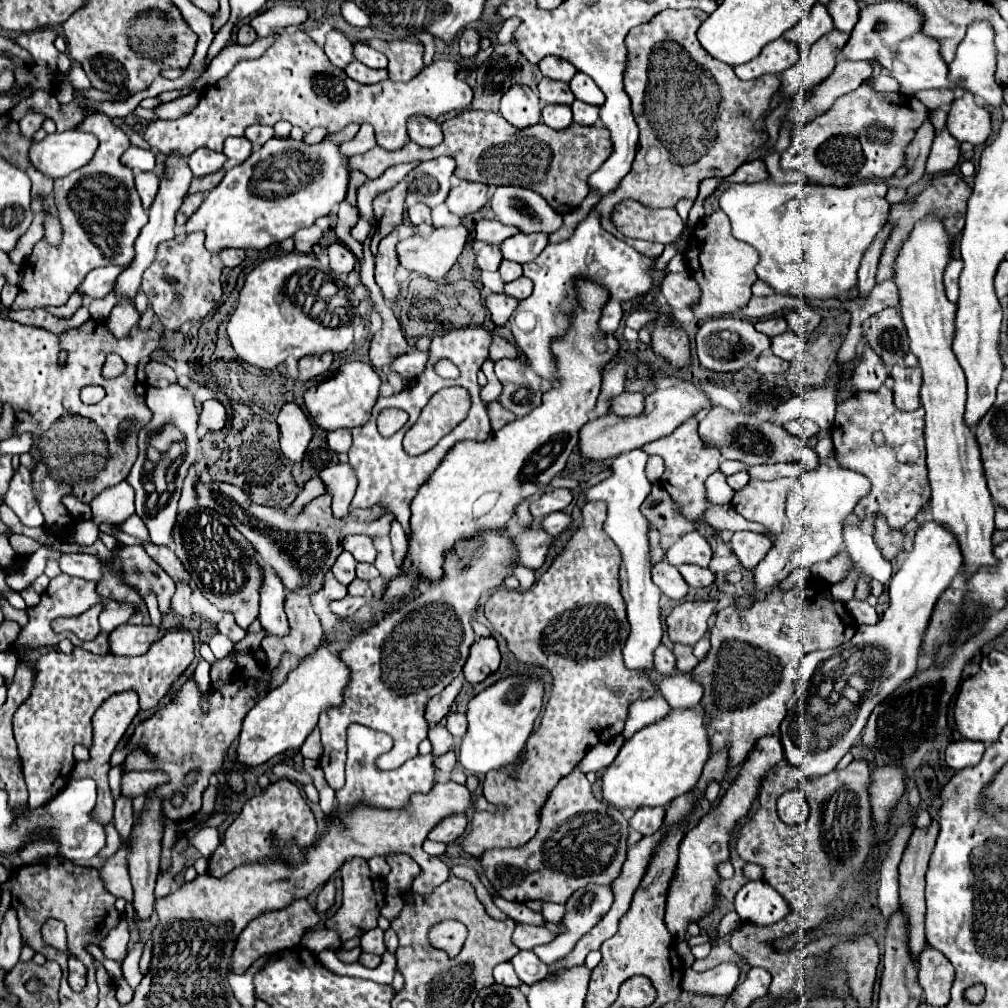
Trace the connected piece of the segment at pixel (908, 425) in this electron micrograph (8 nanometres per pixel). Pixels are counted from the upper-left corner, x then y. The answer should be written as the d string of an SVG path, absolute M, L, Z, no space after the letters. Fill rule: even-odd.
M882 386L876 392L860 392L846 402L838 404L832 430L836 458L840 466L864 474L870 480L870 492L864 500L858 500L854 514L858 520L874 522L882 514L892 530L906 526L914 514L930 498L928 474L926 474L926 448L924 448L924 408L914 412L902 412L892 402L892 390ZM882 430L886 436L884 446L872 442L872 432Z

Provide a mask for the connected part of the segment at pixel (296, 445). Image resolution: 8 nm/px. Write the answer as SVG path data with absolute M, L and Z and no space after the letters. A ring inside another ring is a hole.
M294 402L284 404L278 414L278 426L282 454L292 462L300 462L312 440L312 426L306 414Z

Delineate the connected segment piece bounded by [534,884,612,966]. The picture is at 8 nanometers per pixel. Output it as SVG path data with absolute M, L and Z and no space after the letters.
M590 884L590 888L584 886L584 888L576 890L576 892L568 898L568 902L566 902L564 906L566 906L566 914L564 914L564 918L560 920L560 926L564 926L564 932L558 932L552 942L534 948L534 954L536 954L546 966L552 966L552 964L556 964L558 960L562 960L564 956L568 956L568 952L572 952L572 948L578 944L578 940L580 940L582 936L586 936L586 934L594 928L594 924L598 924L598 920L600 920L600 918L610 910L610 906L612 906L612 890L610 890L610 886Z

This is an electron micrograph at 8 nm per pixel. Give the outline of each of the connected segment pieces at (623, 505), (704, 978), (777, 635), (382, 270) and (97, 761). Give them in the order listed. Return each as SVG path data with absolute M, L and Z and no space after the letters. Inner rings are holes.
M634 448L632 452L624 452L616 456L610 464L610 476L594 486L580 488L579 482L566 477L555 477L551 486L553 488L568 488L582 493L587 502L604 500L608 504L608 516L604 522L604 532L616 542L616 546L622 552L622 566L620 566L620 584L622 584L622 596L626 600L628 610L628 622L630 622L630 636L624 646L624 662L628 668L652 672L654 670L654 650L660 646L662 640L662 624L660 624L660 588L650 578L650 560L648 560L648 538L646 532L650 528L648 520L640 514L640 504L650 494L650 482L646 478L644 466L646 466L648 454L642 448Z
M718 964L706 972L696 972L688 968L682 978L682 990L698 996L730 996L738 984L736 964Z
M774 584L770 594L764 600L752 600L750 608L736 608L734 604L722 608L716 614L716 622L710 628L710 650L706 658L692 670L692 676L704 688L702 708L710 714L708 728L712 730L710 746L712 752L724 750L728 756L728 768L742 764L754 746L754 742L766 734L778 734L778 726L786 716L786 702L796 690L800 678L800 660L814 650L836 648L850 640L856 632L856 626L848 614L836 612L834 602L828 598L810 600L810 604L798 606L798 590L782 590L780 584Z
M394 230L386 238L382 238L378 246L378 254L376 254L376 284L380 286L382 294L390 300L396 300L400 294L400 286L394 278L396 268L398 268L396 242L398 242L398 232Z
M128 690L128 692L120 692L116 696L110 696L108 702L104 702L94 718L92 718L92 726L94 726L94 744L90 748L90 760L88 762L76 762L74 770L72 770L72 778L92 778L98 786L98 802L96 802L96 808L92 812L92 818L94 820L100 820L102 824L108 824L112 822L112 814L114 814L114 798L110 794L110 786L108 786L108 770L110 770L110 756L114 752L114 748L118 746L122 734L126 732L126 728L130 726L132 718L136 716L136 712L140 710L138 706L138 696L136 692Z

